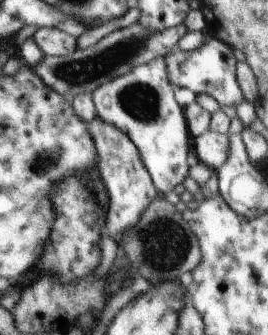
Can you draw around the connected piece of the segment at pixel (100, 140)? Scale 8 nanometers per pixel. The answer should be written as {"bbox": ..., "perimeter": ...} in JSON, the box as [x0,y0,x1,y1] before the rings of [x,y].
{"bbox":[86,115,159,242],"perimeter":[[[98,115],[90,122],[87,122],[86,125],[99,155],[97,176],[99,176],[101,190],[107,205],[105,232],[114,241],[119,242],[123,238],[123,232],[135,228],[135,224],[141,220],[147,206],[155,198],[158,198],[159,190],[154,177],[149,175],[149,172],[141,163],[135,144],[131,143],[129,136],[123,130],[119,130],[117,126],[107,124]]]}

